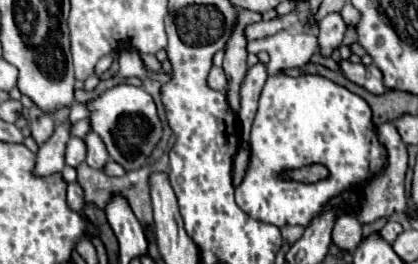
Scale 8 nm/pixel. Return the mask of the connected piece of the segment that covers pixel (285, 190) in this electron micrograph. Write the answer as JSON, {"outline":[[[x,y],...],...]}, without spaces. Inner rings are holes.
{"outline":[[[301,74],[301,76],[281,76],[291,80],[269,80],[263,86],[261,98],[259,98],[259,110],[253,120],[251,128],[251,160],[245,174],[245,180],[235,190],[237,206],[249,214],[253,220],[267,222],[273,226],[287,226],[287,224],[299,224],[307,226],[317,214],[323,212],[323,208],[329,204],[329,200],[345,194],[345,192],[361,192],[365,184],[377,176],[381,170],[387,168],[387,150],[377,138],[377,128],[373,124],[373,114],[369,104],[349,92],[347,88],[319,76],[319,74]],[[309,164],[323,164],[329,170],[329,178],[321,180],[319,184],[299,184],[299,182],[287,182],[281,180],[279,174],[287,168],[301,168]]]}

